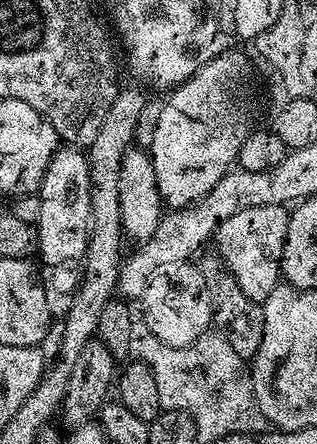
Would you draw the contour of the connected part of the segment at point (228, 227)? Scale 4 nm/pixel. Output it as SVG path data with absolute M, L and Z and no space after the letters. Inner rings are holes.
M283 204L251 206L247 210L239 210L239 214L231 214L231 218L220 224L213 234L212 243L217 244L216 255L220 256L231 274L235 274L239 290L243 290L247 298L264 302L267 294L271 294L282 279L281 255L287 238L289 213L290 209Z

